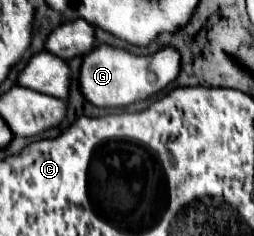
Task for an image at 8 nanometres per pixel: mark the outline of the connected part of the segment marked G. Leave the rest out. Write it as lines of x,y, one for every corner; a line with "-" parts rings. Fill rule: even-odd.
99,45
83,57
79,71
79,91
95,107
127,107
135,101
159,93
179,73
179,53
171,47
161,49
153,57
135,57
129,51
111,45

